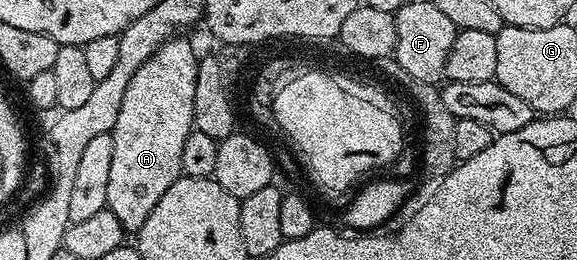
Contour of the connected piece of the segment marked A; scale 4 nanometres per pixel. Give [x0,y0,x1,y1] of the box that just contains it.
[107,37,200,233]

